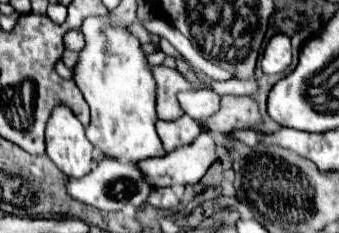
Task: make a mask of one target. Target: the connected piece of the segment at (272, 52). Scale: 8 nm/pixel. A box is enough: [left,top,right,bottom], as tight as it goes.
[260,33,292,75]

